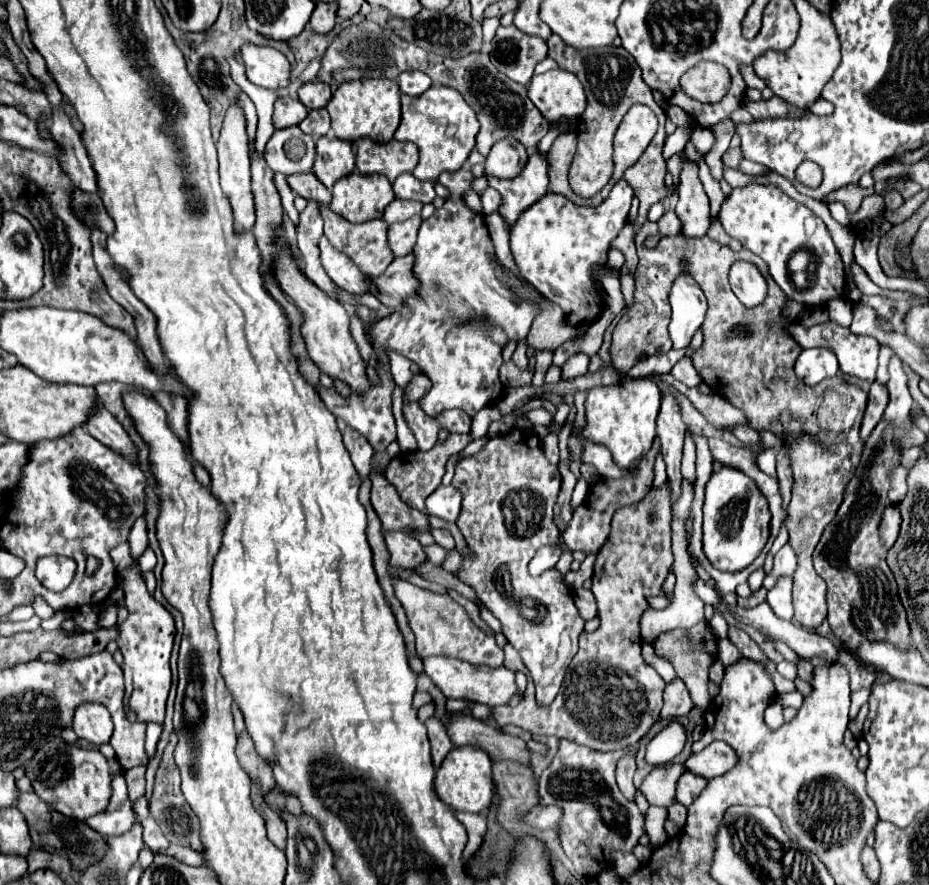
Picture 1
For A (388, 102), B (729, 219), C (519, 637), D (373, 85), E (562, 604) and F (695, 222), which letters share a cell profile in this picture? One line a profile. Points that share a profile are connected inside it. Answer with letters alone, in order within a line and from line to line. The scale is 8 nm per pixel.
A D
B
C E
F

